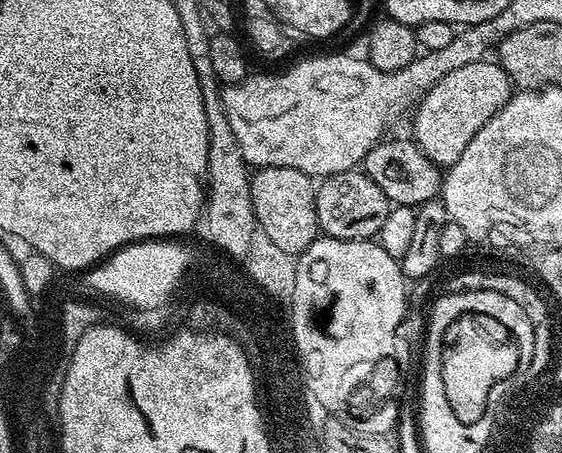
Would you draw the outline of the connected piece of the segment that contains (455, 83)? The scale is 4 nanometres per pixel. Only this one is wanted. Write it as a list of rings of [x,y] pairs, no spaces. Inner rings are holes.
[[[492,59],[466,63],[458,71],[450,71],[438,84],[419,98],[412,133],[422,152],[435,165],[450,167],[458,163],[466,143],[478,135],[480,128],[490,120],[513,96],[514,86],[499,63]]]

